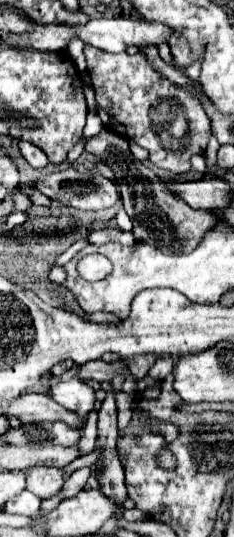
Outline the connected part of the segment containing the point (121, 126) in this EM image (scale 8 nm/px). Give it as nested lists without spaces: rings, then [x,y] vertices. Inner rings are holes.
[[[84,46],[84,56],[88,64],[88,74],[92,78],[92,88],[96,92],[98,102],[98,116],[104,122],[104,128],[124,136],[124,138],[136,138],[136,142],[150,152],[152,164],[158,168],[170,170],[172,174],[184,174],[190,170],[188,158],[192,154],[198,154],[206,148],[208,136],[210,136],[210,118],[206,118],[206,112],[202,110],[198,98],[194,94],[186,94],[186,90],[178,90],[174,82],[166,82],[166,78],[158,78],[154,74],[154,68],[146,58],[142,58],[142,52],[130,56],[126,52],[110,54],[104,50],[96,50],[94,46]],[[164,98],[170,98],[170,104],[178,104],[184,114],[188,116],[188,136],[190,144],[184,150],[168,150],[162,146],[160,136],[154,132],[154,122],[150,118],[150,110]]]

